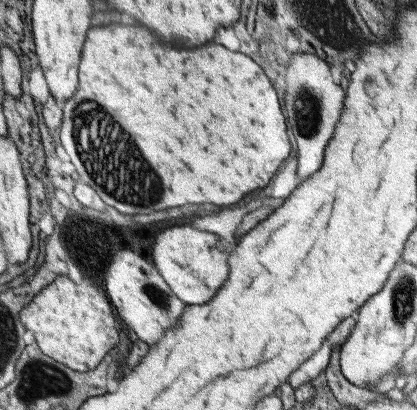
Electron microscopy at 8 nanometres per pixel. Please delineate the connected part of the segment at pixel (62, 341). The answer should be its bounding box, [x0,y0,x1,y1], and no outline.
[22,275,117,373]

